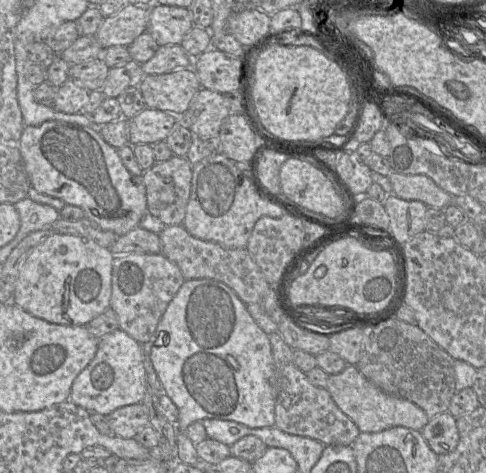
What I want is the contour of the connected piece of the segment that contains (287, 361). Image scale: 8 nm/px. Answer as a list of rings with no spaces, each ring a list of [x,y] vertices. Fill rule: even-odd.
[[[272,333],[269,336],[272,355],[274,360],[275,375],[275,426],[284,432],[310,437],[326,445],[348,446],[359,435],[360,430],[356,424],[336,405],[326,388],[314,386],[307,378],[306,373],[301,371],[294,362],[293,349],[287,345],[282,336]]]

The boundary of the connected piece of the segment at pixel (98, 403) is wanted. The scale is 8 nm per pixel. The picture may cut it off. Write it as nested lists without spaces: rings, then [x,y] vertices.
[[[118,329],[99,339],[95,357],[73,382],[70,400],[88,412],[107,416],[118,408],[141,403],[146,386],[144,346]]]

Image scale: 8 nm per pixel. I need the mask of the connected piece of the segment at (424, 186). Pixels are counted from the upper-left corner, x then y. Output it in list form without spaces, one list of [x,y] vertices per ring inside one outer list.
[[[393,172],[387,177],[392,185],[392,194],[403,200],[421,201],[428,207],[434,208],[445,208],[453,201],[451,194],[440,188],[426,175]]]

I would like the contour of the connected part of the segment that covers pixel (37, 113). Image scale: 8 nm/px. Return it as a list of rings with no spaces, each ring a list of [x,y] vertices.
[[[16,59],[17,96],[25,126],[36,126],[50,120],[61,120],[89,127],[96,126],[91,118],[83,113],[67,114],[59,112],[52,107],[41,105],[35,101],[33,93],[37,86],[33,86],[27,80],[27,70],[29,66],[36,64],[27,60]]]

